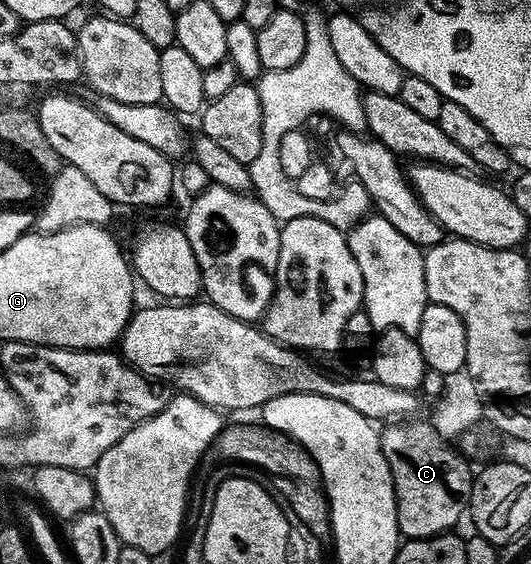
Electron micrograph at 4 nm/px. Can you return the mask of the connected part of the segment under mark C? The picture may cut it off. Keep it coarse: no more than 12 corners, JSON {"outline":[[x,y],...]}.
{"outline":[[427,419],[380,445],[400,534],[443,536],[468,512],[474,468]]}

